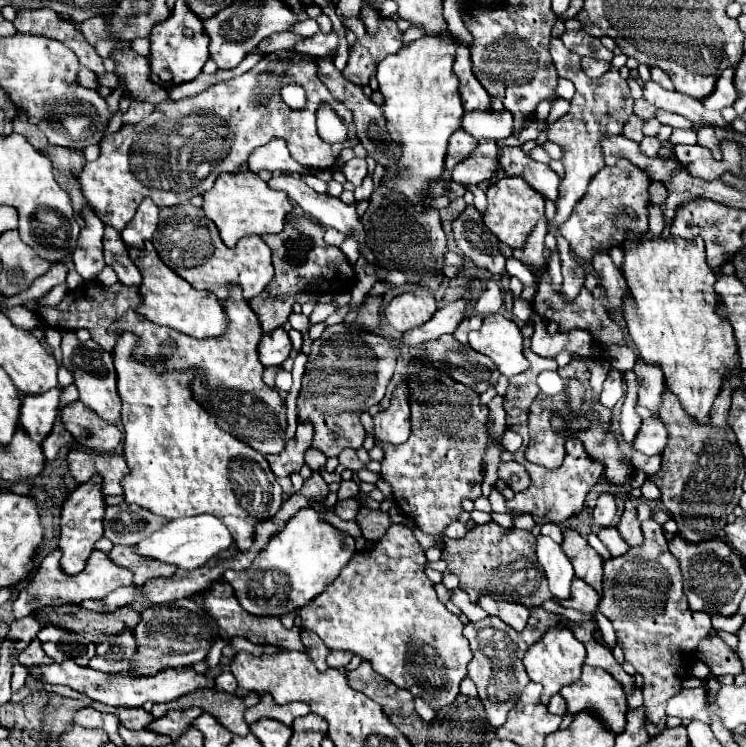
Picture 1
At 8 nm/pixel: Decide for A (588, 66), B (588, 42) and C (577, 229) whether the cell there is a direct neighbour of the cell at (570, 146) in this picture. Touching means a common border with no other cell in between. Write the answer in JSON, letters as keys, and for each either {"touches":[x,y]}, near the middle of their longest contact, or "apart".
{"A":{"touches":[588,75]},"B":{"touches":[569,49]},"C":{"touches":[582,197]}}

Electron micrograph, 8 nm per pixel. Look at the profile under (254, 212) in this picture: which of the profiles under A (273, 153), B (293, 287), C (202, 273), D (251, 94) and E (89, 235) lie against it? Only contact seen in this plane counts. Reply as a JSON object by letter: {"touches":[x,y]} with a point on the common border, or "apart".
{"A":{"touches":[251,170]},"B":{"touches":[279,232]},"C":{"touches":[219,232]},"D":{"touches":[217,178]},"E":"apart"}

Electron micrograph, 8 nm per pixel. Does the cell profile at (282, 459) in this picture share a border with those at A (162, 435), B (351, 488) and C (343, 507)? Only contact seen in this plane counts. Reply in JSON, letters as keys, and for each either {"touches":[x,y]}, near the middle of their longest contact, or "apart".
{"A":{"touches":[270,467]},"B":"apart","C":"apart"}

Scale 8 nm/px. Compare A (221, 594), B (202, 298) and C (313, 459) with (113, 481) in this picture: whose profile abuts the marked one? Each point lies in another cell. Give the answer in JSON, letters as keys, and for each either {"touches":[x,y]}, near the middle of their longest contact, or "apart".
{"A":"apart","B":"apart","C":"apart"}

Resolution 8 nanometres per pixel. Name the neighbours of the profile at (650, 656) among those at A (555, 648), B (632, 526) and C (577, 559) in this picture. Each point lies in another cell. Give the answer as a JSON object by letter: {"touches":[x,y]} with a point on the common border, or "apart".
{"A":"apart","B":{"touches":[642,537]},"C":{"touches":[602,577]}}

